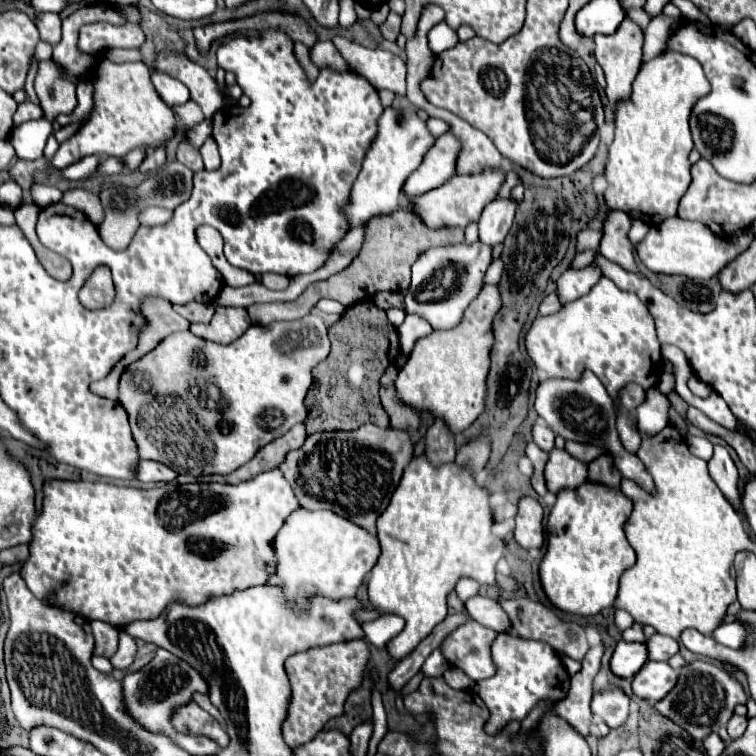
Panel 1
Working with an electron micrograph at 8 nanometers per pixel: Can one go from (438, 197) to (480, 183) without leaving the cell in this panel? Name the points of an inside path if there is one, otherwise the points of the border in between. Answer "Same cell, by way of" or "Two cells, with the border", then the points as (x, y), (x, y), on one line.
Same cell, by way of (472, 183)

